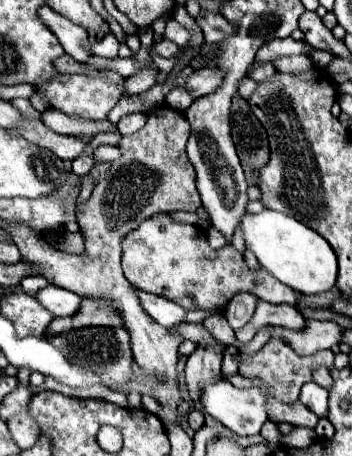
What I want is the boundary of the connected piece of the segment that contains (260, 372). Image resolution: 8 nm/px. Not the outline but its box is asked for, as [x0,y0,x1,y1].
[240,339,334,403]

